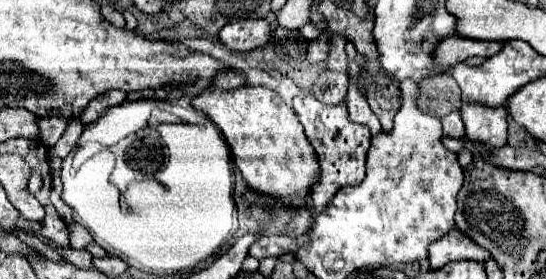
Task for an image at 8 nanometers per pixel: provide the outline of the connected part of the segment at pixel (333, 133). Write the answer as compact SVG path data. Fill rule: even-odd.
M314 95L294 97L294 111L300 117L300 123L304 125L308 141L316 149L322 167L320 183L316 183L312 189L314 206L311 216L312 226L314 217L326 207L326 203L336 195L338 189L346 185L358 185L364 179L364 161L366 161L366 151L370 147L370 131L364 125L356 125L348 121L346 105L324 105Z

